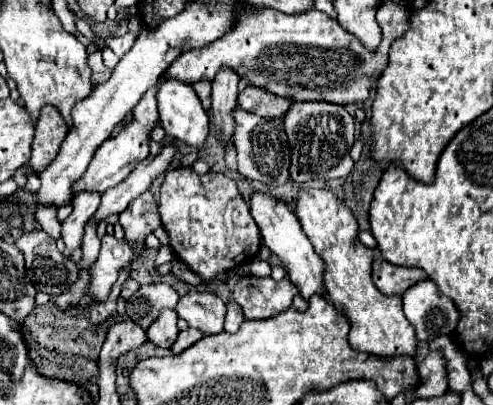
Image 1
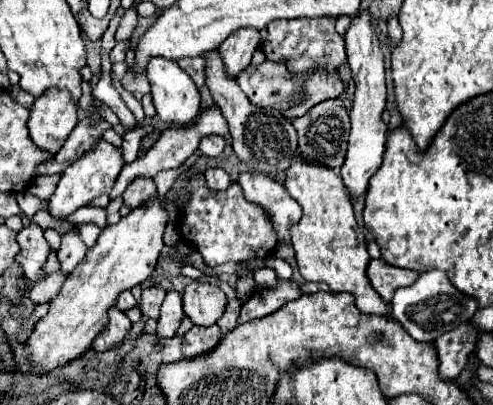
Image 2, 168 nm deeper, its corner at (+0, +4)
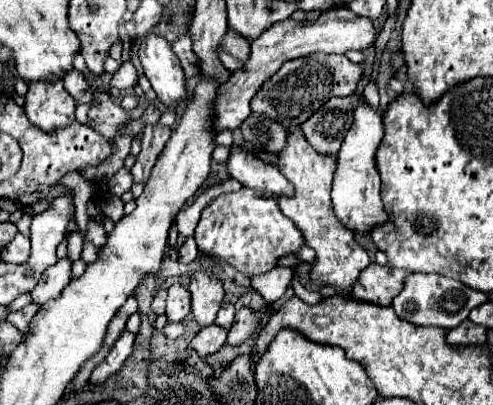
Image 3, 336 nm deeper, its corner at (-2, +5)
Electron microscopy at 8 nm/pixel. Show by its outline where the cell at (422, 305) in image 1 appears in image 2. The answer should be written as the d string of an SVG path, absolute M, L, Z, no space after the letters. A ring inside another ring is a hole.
M439 269L421 273L413 285L401 287L391 301L393 317L405 327L405 331L415 341L425 341L425 343L433 343L439 335L457 329L461 323L467 323L475 311L477 311L477 301L455 289L447 279L445 271Z

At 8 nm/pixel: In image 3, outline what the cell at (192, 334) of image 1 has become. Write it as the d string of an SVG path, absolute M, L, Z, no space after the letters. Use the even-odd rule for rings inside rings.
M211 324L211 326L201 328L201 332L193 338L191 344L193 344L195 352L197 352L201 358L205 358L205 356L209 356L209 354L215 354L215 352L225 344L225 338L227 338L227 330L223 330L221 326Z

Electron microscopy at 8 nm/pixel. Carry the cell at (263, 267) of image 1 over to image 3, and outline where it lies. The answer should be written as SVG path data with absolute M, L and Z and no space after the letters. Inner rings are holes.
M275 266L273 270L265 272L265 274L257 274L251 278L251 286L263 296L263 300L267 304L273 304L275 300L279 300L293 278L293 270L287 266Z

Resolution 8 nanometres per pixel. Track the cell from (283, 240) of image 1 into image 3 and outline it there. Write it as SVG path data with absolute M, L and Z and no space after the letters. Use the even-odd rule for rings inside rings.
M233 150L227 162L231 178L239 180L245 188L253 190L267 190L275 198L289 196L295 192L291 182L279 172L277 166L265 164L259 158L247 154L245 150Z

